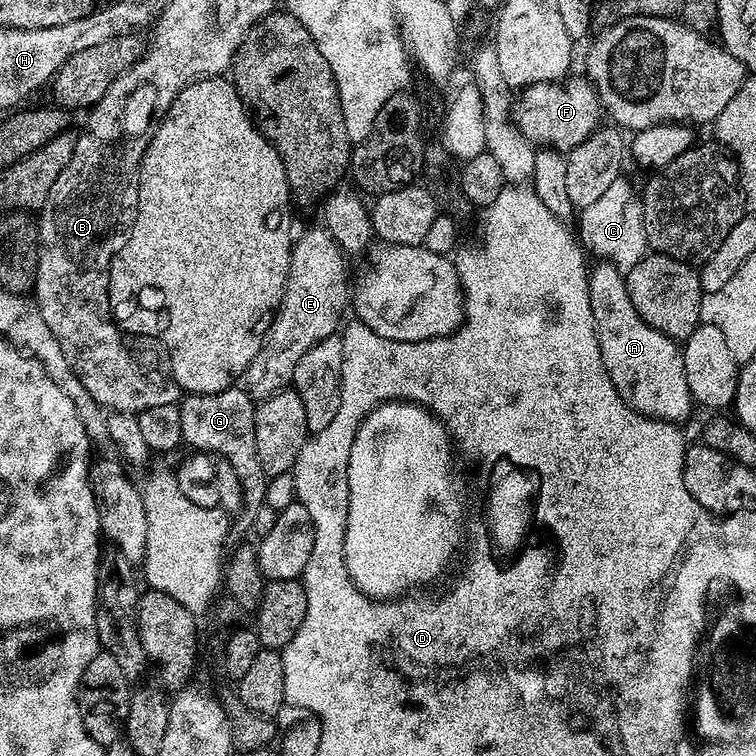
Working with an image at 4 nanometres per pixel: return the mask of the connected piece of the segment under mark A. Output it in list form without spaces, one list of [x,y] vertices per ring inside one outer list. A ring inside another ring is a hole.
[[[600,262],[590,272],[590,295],[600,334],[600,353],[621,398],[649,418],[691,417],[694,401],[687,385],[683,355],[677,341],[641,320],[628,297],[625,273],[612,263]]]

